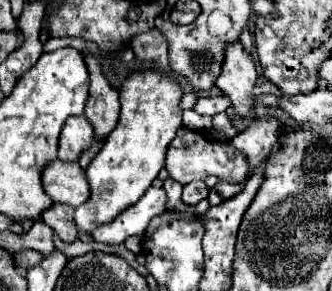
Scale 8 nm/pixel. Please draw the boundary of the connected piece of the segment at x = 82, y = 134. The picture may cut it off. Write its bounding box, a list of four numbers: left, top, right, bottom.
[59,116,93,160]

